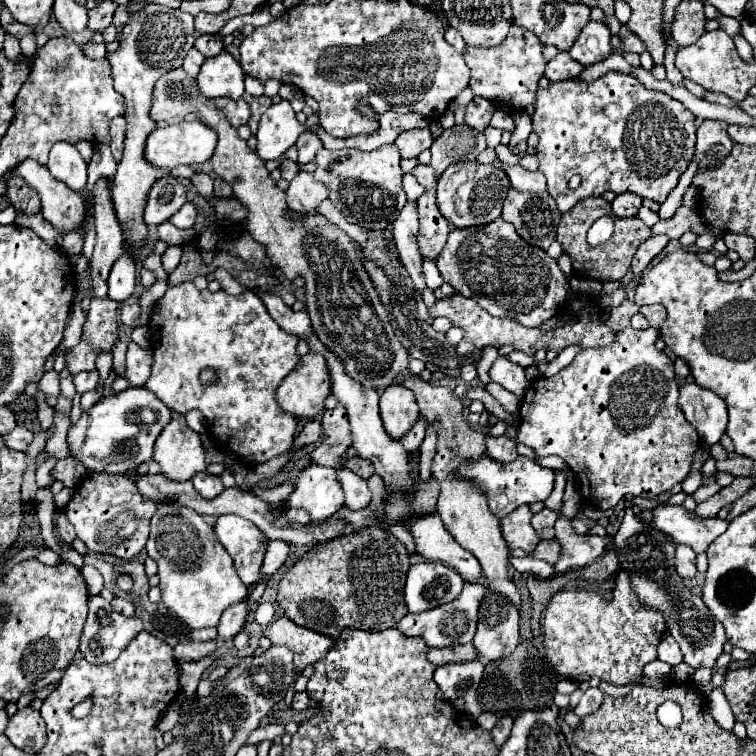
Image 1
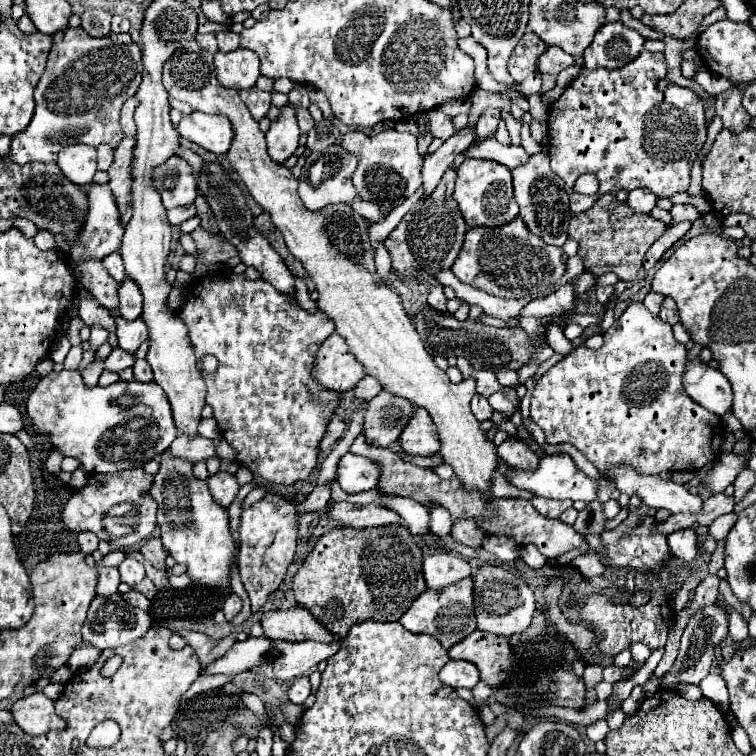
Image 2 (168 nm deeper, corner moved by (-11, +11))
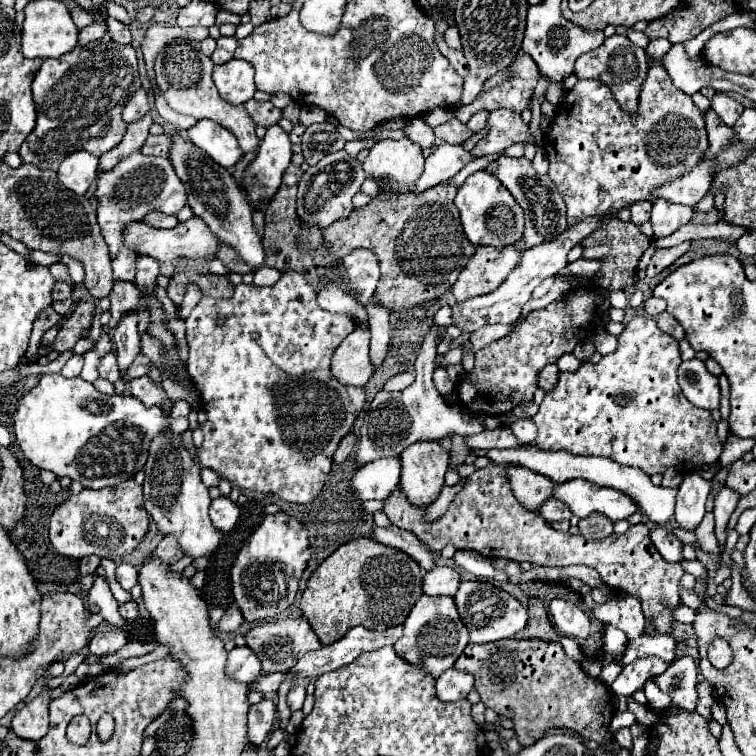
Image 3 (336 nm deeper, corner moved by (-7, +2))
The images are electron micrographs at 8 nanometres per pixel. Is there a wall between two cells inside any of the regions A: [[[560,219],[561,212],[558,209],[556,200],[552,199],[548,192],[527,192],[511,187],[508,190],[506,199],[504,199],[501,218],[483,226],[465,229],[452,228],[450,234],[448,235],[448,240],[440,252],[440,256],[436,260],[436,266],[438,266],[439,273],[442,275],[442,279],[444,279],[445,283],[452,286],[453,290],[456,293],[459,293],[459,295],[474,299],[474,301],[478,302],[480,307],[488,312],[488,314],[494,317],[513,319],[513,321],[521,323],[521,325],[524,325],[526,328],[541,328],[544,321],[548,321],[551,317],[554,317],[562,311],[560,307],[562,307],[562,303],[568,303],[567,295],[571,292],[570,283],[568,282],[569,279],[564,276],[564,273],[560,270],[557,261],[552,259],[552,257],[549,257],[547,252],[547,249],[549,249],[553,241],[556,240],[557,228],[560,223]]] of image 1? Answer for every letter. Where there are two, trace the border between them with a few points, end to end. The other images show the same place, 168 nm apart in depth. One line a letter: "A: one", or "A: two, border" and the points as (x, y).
A: two, border (501, 218), (504, 218), (526, 242), (543, 248), (546, 251)

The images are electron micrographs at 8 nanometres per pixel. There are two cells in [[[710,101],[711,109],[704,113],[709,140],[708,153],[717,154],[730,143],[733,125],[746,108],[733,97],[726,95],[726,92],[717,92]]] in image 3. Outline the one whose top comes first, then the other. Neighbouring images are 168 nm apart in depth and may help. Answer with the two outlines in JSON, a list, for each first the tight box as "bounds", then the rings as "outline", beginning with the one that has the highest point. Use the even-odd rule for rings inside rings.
[{"bounds":[710,92,746,128],"outline":[[[717,92],[710,101],[711,109],[715,110],[721,121],[731,128],[742,115],[742,111],[746,109],[739,101],[726,95],[726,92]]]},{"bounds":[704,109,732,153],"outline":[[[713,109],[704,113],[704,121],[709,140],[708,153],[720,153],[720,150],[724,150],[731,141],[732,128],[725,125]]]}]

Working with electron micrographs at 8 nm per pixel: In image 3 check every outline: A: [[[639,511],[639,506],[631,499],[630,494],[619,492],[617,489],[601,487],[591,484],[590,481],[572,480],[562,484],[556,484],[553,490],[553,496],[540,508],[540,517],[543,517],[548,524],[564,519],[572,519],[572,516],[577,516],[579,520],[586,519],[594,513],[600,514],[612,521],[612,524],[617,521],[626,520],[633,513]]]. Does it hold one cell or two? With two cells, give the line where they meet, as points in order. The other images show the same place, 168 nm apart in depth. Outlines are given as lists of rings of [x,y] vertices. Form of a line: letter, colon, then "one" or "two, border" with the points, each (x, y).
A: two, border (552, 498), (561, 499), (572, 515)

